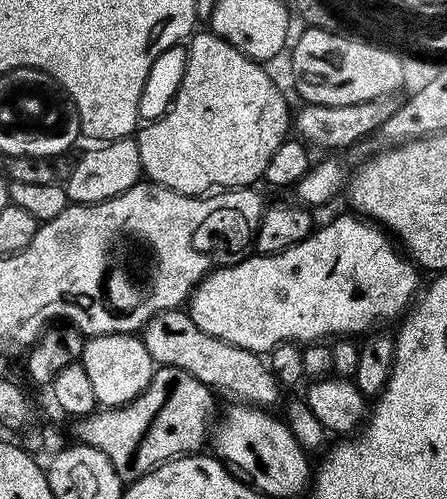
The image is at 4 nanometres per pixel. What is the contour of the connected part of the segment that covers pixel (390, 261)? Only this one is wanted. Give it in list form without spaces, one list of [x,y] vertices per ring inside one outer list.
[[[351,215],[340,216],[321,228],[319,225],[312,235],[284,252],[276,252],[273,256],[252,254],[209,272],[197,284],[186,305],[194,325],[236,347],[268,354],[284,341],[320,342],[328,338],[324,336],[344,338],[356,334],[352,332],[364,334],[377,327],[379,316],[393,321],[403,317],[421,287],[421,273],[397,247],[391,235],[385,234],[375,223],[359,215]]]

